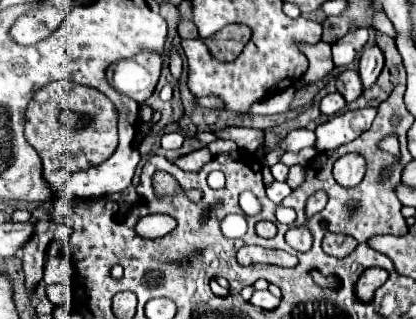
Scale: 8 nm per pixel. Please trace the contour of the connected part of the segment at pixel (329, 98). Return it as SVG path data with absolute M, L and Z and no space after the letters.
M331 93L331 95L325 95L323 101L321 101L321 113L327 115L327 117L333 117L337 113L341 113L345 109L345 99L339 95L339 93Z

